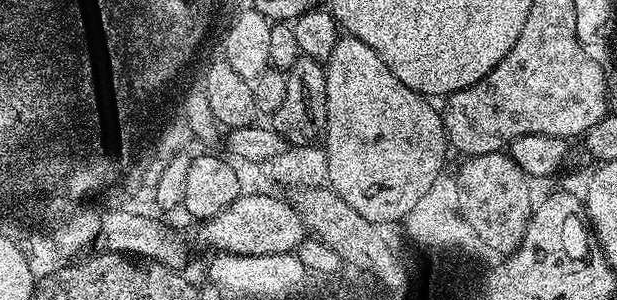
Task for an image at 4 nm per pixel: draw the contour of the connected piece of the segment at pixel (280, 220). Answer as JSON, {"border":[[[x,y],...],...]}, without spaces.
{"border":[[[253,190],[238,196],[227,210],[204,221],[205,240],[218,253],[230,252],[236,256],[259,254],[283,254],[293,252],[307,237],[307,229],[292,203],[287,204],[275,196],[264,196],[261,190]]]}

